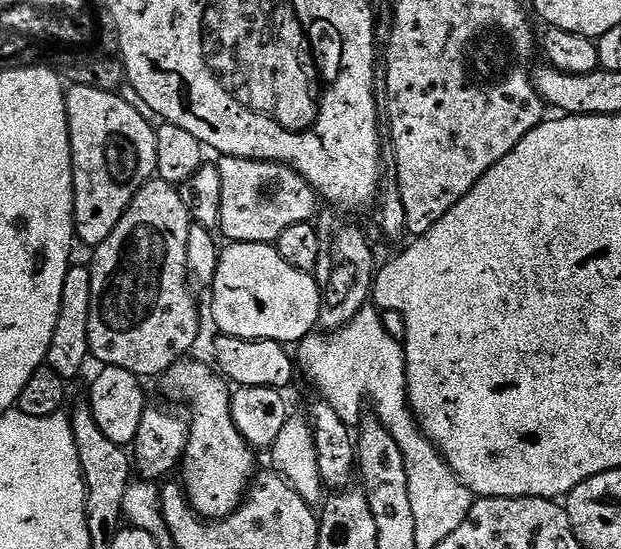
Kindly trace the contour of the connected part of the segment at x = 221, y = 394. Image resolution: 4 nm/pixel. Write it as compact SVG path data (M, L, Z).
M190 361L175 363L164 376L168 394L174 394L178 399L198 399L198 416L195 417L194 423L192 419L192 426L188 431L188 446L184 456L184 467L186 463L184 487L188 492L189 504L198 514L209 520L220 519L231 514L242 503L247 487L256 471L256 467L254 467L255 452L247 443L246 438L236 429L234 419L230 415L232 391L227 380L209 362L207 362L208 364L186 362Z

